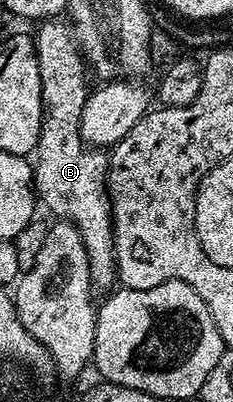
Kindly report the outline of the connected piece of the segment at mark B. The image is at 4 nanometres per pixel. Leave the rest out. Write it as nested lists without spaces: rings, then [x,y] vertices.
[[[44,21],[34,31],[38,73],[42,73],[42,125],[34,152],[34,190],[39,202],[56,214],[57,220],[72,223],[86,245],[93,288],[111,288],[117,282],[116,250],[112,228],[112,200],[108,198],[108,155],[90,147],[80,136],[82,105],[90,94],[90,68],[67,22]]]

